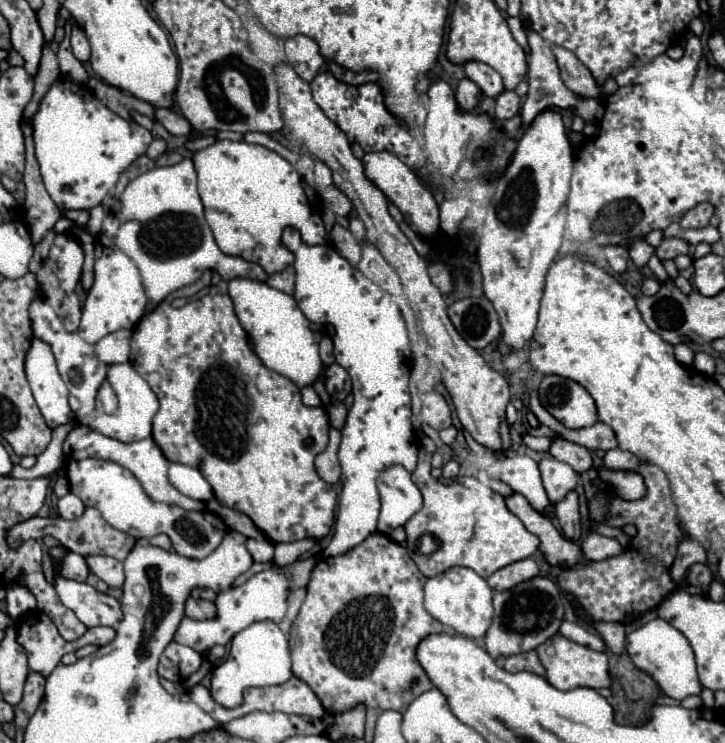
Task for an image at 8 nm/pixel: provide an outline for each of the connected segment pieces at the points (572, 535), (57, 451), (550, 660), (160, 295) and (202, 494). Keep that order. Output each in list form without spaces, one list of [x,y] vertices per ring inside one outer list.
[[[571,491],[559,503],[555,503],[555,517],[559,519],[561,531],[567,539],[579,539],[581,535],[581,517],[579,517],[579,503],[577,493]]]
[[[75,421],[53,429],[53,439],[51,439],[49,447],[37,457],[37,463],[31,469],[23,469],[21,465],[15,465],[13,471],[11,471],[11,475],[15,479],[35,479],[35,477],[41,477],[41,475],[49,475],[49,473],[59,471],[63,467],[63,451],[61,451],[61,445],[63,445],[67,433],[73,427],[75,427]]]
[[[555,635],[549,641],[545,641],[543,645],[539,645],[537,655],[547,671],[547,681],[559,691],[569,691],[569,689],[577,689],[577,687],[603,689],[603,687],[611,685],[609,669],[607,669],[607,655],[593,651],[589,647],[583,647],[575,641],[567,641],[563,635]]]
[[[183,159],[183,163],[171,167],[155,167],[133,179],[108,211],[97,241],[101,237],[111,239],[115,247],[129,255],[139,267],[147,293],[145,313],[155,309],[169,293],[195,283],[207,269],[217,271],[225,281],[235,277],[265,281],[269,277],[257,263],[221,255],[203,217],[203,203],[197,193],[197,177],[191,159]]]
[[[171,463],[169,465],[169,481],[179,493],[183,493],[191,499],[197,499],[197,501],[203,501],[203,503],[213,499],[211,485],[201,475],[201,471],[195,469],[195,467],[181,465],[181,463]]]

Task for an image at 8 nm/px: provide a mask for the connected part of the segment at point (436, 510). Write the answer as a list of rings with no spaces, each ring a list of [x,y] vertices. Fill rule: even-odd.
[[[421,449],[419,465],[413,471],[413,481],[419,487],[425,503],[419,513],[415,513],[407,523],[407,549],[415,565],[425,577],[435,577],[451,567],[469,567],[481,577],[489,577],[497,569],[531,557],[539,539],[525,529],[525,525],[505,507],[505,501],[499,493],[491,491],[475,477],[457,477],[449,485],[431,477],[429,453]],[[423,535],[431,535],[437,543],[437,549],[429,555],[419,551]]]

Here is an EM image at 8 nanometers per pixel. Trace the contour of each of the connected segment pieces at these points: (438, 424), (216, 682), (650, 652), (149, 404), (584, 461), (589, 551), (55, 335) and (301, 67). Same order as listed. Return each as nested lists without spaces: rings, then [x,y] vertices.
[[[431,391],[423,399],[423,409],[421,409],[421,419],[431,425],[433,429],[441,431],[445,427],[451,427],[451,409],[447,401],[443,399],[441,393]]]
[[[259,621],[239,631],[233,641],[227,659],[221,665],[213,665],[211,671],[210,693],[223,707],[237,707],[243,701],[245,687],[265,687],[281,685],[291,679],[291,657],[287,649],[287,635],[277,623]]]
[[[653,619],[649,623],[645,623],[643,627],[635,629],[631,635],[627,635],[625,641],[625,649],[629,653],[629,657],[633,659],[633,663],[647,671],[663,689],[665,695],[669,695],[671,699],[683,701],[685,697],[691,695],[701,695],[703,685],[697,679],[697,671],[695,671],[695,657],[693,657],[693,649],[687,641],[687,637],[675,629],[673,625],[669,625],[663,619]]]
[[[129,363],[111,365],[107,377],[111,381],[113,391],[117,393],[119,407],[111,415],[107,415],[107,413],[93,413],[89,417],[89,421],[87,421],[87,425],[91,429],[95,429],[97,433],[103,433],[105,437],[111,437],[111,439],[117,439],[117,441],[123,441],[123,443],[147,439],[151,435],[151,421],[153,421],[153,417],[155,417],[155,413],[159,409],[159,401],[157,401],[155,393],[147,385],[147,381]]]
[[[557,437],[549,449],[549,453],[557,459],[563,461],[567,465],[571,465],[577,473],[589,471],[593,467],[593,459],[591,459],[591,451],[587,447],[575,445],[563,437]]]
[[[589,533],[589,537],[581,543],[583,555],[591,561],[603,561],[607,557],[617,557],[619,553],[623,553],[623,547],[609,537],[603,537],[599,533]]]
[[[35,299],[29,305],[29,315],[31,315],[31,327],[33,327],[33,337],[41,339],[43,343],[47,343],[55,355],[57,361],[57,369],[61,379],[65,381],[69,393],[73,397],[79,399],[81,403],[81,413],[93,413],[95,411],[95,395],[99,385],[103,383],[105,375],[107,375],[107,365],[103,365],[97,355],[95,355],[95,347],[87,345],[87,341],[83,341],[77,333],[69,333],[63,327],[63,321],[57,317],[57,313],[53,313],[53,309],[43,301],[43,299]]]
[[[305,35],[289,37],[285,41],[285,55],[295,73],[305,81],[313,81],[313,77],[325,63],[323,55],[319,53],[319,45]]]

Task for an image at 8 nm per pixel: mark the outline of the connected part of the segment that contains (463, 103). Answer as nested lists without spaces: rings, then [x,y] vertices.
[[[463,79],[457,87],[457,93],[455,93],[455,99],[457,99],[457,107],[461,113],[469,113],[481,99],[481,89],[471,81],[471,79]]]

